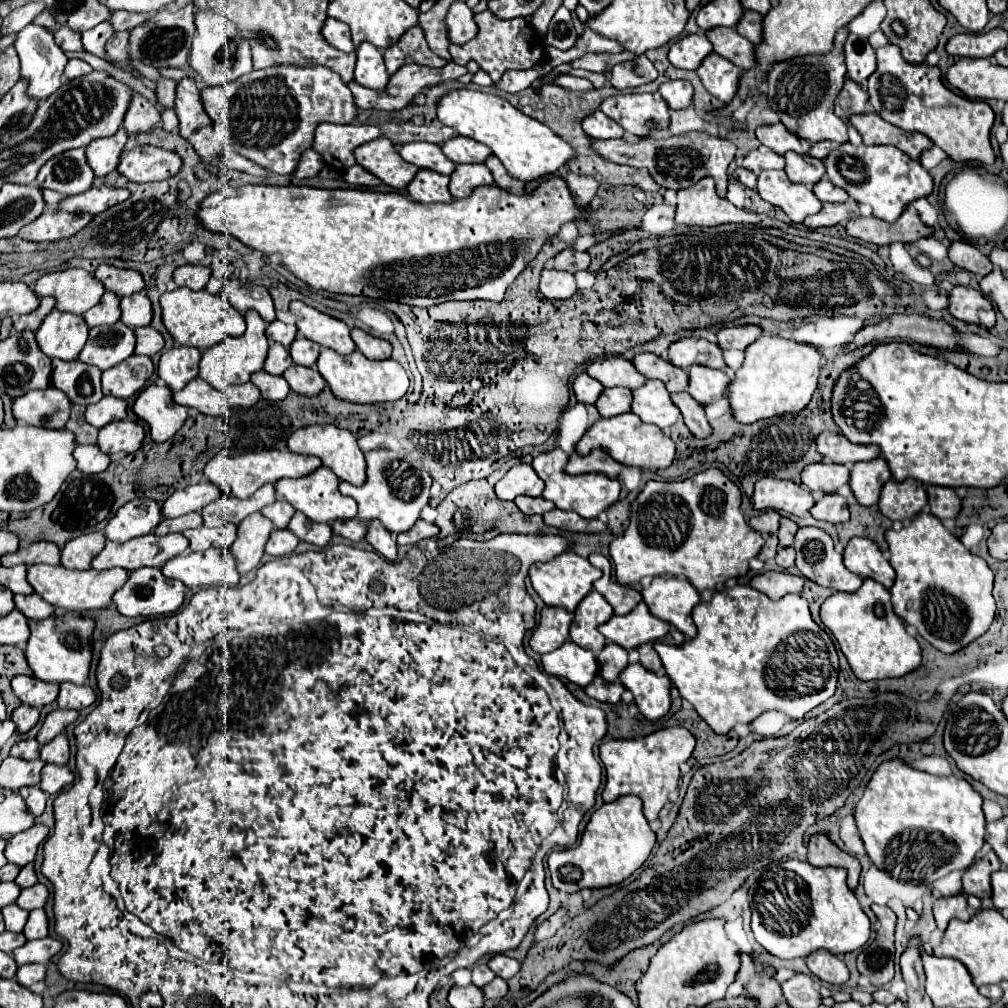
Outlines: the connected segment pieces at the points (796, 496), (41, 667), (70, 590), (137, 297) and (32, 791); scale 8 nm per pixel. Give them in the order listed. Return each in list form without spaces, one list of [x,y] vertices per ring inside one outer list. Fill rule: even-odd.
[[[764,476],[754,484],[752,502],[756,510],[788,512],[800,518],[804,518],[814,506],[814,498],[808,488],[794,484],[792,480],[780,480],[774,476]]]
[[[66,616],[62,620],[54,620],[54,626],[50,626],[50,618],[46,620],[30,620],[30,640],[26,646],[26,660],[34,672],[36,678],[44,682],[72,682],[72,684],[84,684],[90,672],[90,660],[92,660],[92,630],[94,622],[90,618],[78,618],[78,616]]]
[[[34,564],[28,568],[28,582],[32,584],[34,592],[42,596],[48,604],[56,608],[64,608],[68,612],[92,612],[112,606],[112,594],[128,580],[128,572],[124,568],[112,568],[112,570],[68,570],[64,566],[46,566],[46,564]]]
[[[136,292],[132,296],[122,298],[120,310],[122,310],[120,320],[130,328],[148,326],[152,322],[152,302],[144,292]]]
[[[28,786],[28,788],[22,788],[20,794],[22,794],[32,816],[40,816],[44,812],[44,806],[46,806],[46,800],[48,800],[46,792],[42,792],[38,786]]]

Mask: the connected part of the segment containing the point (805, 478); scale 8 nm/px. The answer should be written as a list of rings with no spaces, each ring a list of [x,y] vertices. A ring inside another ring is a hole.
[[[816,462],[802,470],[802,484],[806,484],[812,492],[838,492],[850,480],[850,468],[842,464],[828,464]]]

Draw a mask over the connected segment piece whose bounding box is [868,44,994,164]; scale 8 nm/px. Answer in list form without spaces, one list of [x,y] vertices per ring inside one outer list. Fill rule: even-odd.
[[[886,44],[876,50],[878,68],[868,78],[868,102],[890,124],[902,130],[926,134],[952,160],[978,160],[982,164],[994,162],[990,146],[990,128],[994,124],[992,108],[982,100],[970,100],[954,94],[944,86],[938,66],[908,64],[896,44]]]

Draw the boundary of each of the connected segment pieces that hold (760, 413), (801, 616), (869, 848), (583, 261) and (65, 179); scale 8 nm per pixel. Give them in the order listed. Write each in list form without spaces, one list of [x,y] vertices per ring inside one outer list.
[[[762,334],[760,340],[752,342],[746,348],[746,360],[736,372],[736,380],[730,382],[730,408],[738,422],[752,424],[760,418],[780,416],[780,414],[796,414],[800,412],[812,398],[818,374],[820,374],[822,354],[812,344],[802,344],[796,340],[788,340],[782,336]]]
[[[736,584],[714,592],[710,602],[700,602],[694,608],[698,634],[692,640],[686,640],[682,646],[656,642],[654,648],[682,698],[694,706],[700,718],[716,734],[728,734],[736,724],[750,724],[768,710],[778,710],[792,720],[800,720],[834,694],[838,680],[838,654],[834,642],[814,622],[808,606],[808,600],[800,594],[786,594],[780,600],[772,600],[764,592]]]
[[[892,758],[892,760],[886,760],[886,762],[882,762],[878,766],[878,770],[872,774],[870,782],[864,788],[862,798],[858,800],[858,804],[854,808],[854,820],[856,820],[858,834],[860,834],[860,838],[862,838],[864,846],[866,846],[866,852],[868,852],[872,864],[876,868],[888,872],[894,880],[898,880],[898,882],[910,882],[910,884],[932,884],[934,880],[938,880],[938,878],[942,878],[942,876],[946,876],[946,874],[950,874],[954,870],[966,870],[966,868],[970,868],[970,864],[976,860],[976,854],[982,848],[984,836],[986,836],[986,820],[984,820],[984,812],[982,812],[982,796],[964,778],[956,778],[956,776],[934,776],[934,774],[916,770],[914,766],[910,766],[902,758]]]
[[[566,248],[566,250],[562,250],[562,252],[558,252],[558,254],[554,256],[552,264],[554,264],[556,270],[566,270],[566,272],[574,274],[574,272],[578,272],[578,270],[586,270],[586,268],[588,268],[590,256],[588,256],[586,252],[576,252],[576,250]]]
[[[66,150],[52,156],[38,172],[36,184],[60,194],[80,194],[92,186],[94,172],[86,160],[86,150]]]

